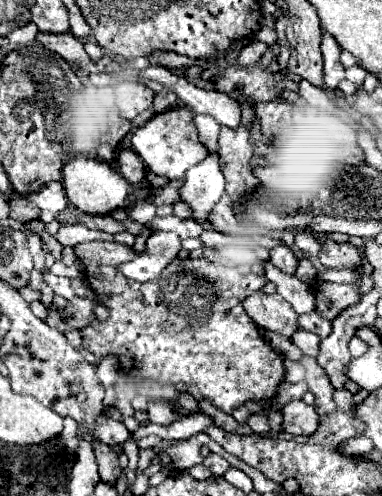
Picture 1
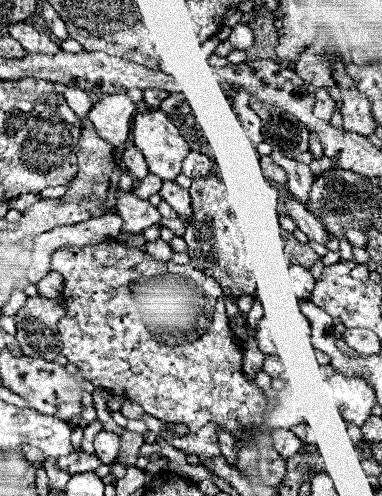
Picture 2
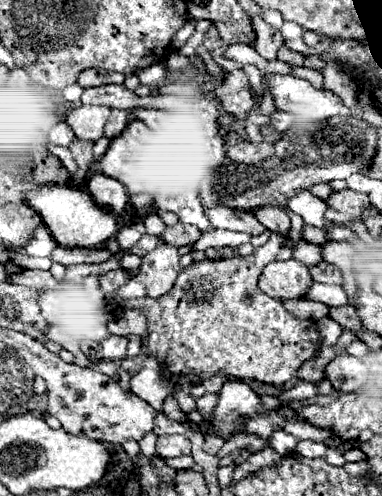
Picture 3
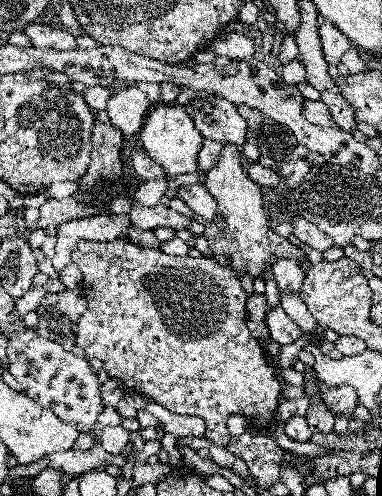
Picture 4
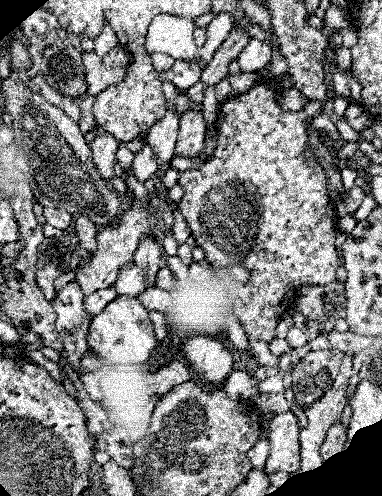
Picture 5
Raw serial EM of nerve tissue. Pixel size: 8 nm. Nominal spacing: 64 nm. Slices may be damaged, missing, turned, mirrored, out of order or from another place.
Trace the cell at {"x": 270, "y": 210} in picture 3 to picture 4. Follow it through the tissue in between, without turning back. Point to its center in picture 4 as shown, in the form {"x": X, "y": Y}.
{"x": 289, "y": 275}

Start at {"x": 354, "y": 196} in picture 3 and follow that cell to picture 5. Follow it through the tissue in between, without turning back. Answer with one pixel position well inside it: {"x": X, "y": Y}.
{"x": 105, "y": 145}

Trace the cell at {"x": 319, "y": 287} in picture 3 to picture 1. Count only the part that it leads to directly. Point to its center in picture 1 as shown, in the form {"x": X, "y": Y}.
{"x": 309, "y": 344}

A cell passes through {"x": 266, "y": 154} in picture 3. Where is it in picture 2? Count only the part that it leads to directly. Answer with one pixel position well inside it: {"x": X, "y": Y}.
{"x": 274, "y": 173}

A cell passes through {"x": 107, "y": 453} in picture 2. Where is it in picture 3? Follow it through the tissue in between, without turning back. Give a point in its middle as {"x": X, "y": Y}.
{"x": 171, "y": 446}

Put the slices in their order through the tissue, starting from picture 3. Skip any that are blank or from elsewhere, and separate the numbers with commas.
3, 1, 5, 4, 2

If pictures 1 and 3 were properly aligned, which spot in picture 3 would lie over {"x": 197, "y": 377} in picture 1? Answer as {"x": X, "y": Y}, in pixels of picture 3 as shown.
{"x": 239, "y": 368}

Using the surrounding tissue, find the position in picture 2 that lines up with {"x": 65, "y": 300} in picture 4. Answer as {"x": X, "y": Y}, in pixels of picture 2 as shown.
{"x": 45, "y": 307}

